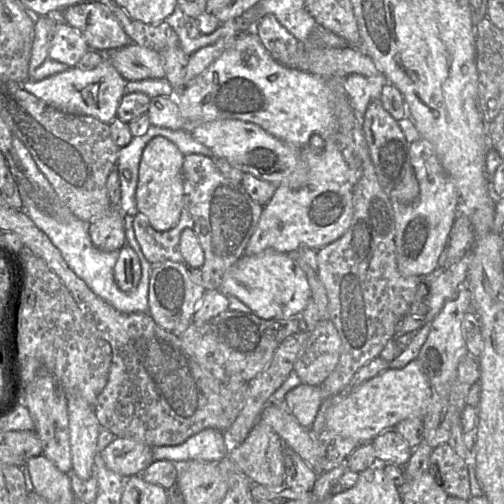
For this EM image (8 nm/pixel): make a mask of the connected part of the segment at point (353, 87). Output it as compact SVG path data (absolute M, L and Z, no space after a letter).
M381 73L372 77L351 74L344 79L344 87L361 125L369 103L380 99L382 89L387 83L387 78Z

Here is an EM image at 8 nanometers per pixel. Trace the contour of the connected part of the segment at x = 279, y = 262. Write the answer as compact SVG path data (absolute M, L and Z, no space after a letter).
M266 250L256 255L243 254L225 272L219 290L247 305L261 319L288 319L300 316L311 298L305 273L287 253Z

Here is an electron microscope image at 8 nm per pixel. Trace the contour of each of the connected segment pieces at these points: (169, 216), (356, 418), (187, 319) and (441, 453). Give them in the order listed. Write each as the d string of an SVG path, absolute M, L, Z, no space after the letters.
M163 136L153 137L145 146L139 165L139 174L135 200L138 212L143 214L150 225L157 231L167 231L173 228L181 215L183 205L183 176L182 165L184 155L178 147Z
M417 359L400 369L388 367L344 399L333 401L326 412L325 429L357 443L369 442L404 419L417 417L423 421L432 395L430 382Z
M168 260L152 265L148 291L148 313L161 328L179 336L192 322L205 291L194 281L186 264Z
M448 443L433 449L428 471L448 496L471 497L467 462Z

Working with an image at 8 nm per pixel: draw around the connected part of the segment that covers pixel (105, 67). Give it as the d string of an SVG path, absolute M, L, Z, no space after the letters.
M104 55L104 60L93 69L83 70L76 65L39 81L28 78L22 86L27 92L63 112L92 116L109 124L117 115L117 108L125 94L126 83L127 80Z

